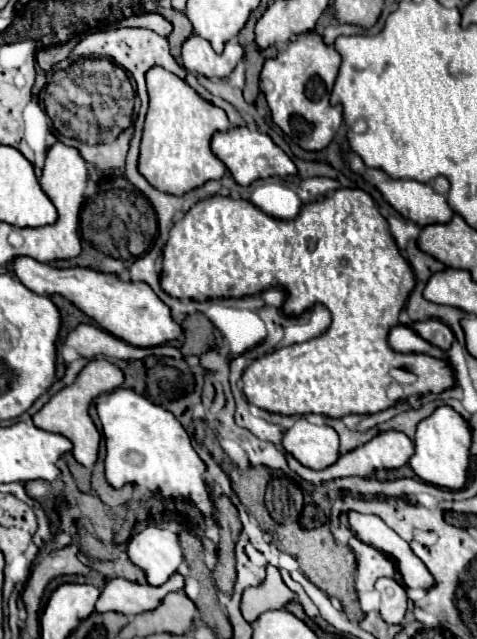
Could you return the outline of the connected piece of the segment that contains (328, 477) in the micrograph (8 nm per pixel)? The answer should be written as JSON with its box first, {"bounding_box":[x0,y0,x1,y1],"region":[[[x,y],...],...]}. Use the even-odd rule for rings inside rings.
{"bounding_box":[287,432,413,486],"region":[[[381,432],[379,436],[375,436],[371,442],[363,444],[361,448],[355,448],[343,456],[339,456],[339,460],[335,464],[331,464],[329,468],[325,470],[313,470],[313,468],[307,468],[303,466],[301,462],[297,462],[293,456],[287,456],[287,462],[289,462],[289,468],[293,472],[297,472],[303,480],[315,484],[315,486],[321,486],[323,482],[331,482],[335,478],[347,478],[347,476],[359,476],[359,478],[373,478],[377,470],[393,470],[393,468],[401,468],[409,462],[409,458],[413,456],[413,442],[403,434],[403,432]]]}

